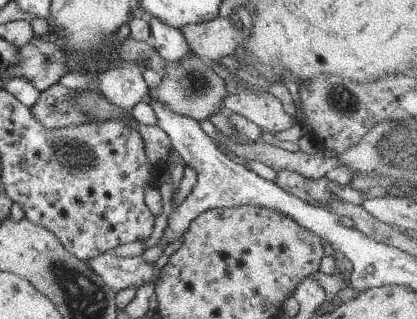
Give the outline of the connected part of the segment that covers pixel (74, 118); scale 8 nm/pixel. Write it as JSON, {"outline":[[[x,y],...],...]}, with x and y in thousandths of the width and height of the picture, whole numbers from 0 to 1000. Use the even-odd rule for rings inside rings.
{"outline":[[[127,263],[101,285],[86,323],[74,332],[79,367],[110,401],[158,401],[213,382],[213,361],[194,354],[175,317],[185,285],[151,266]]]}

